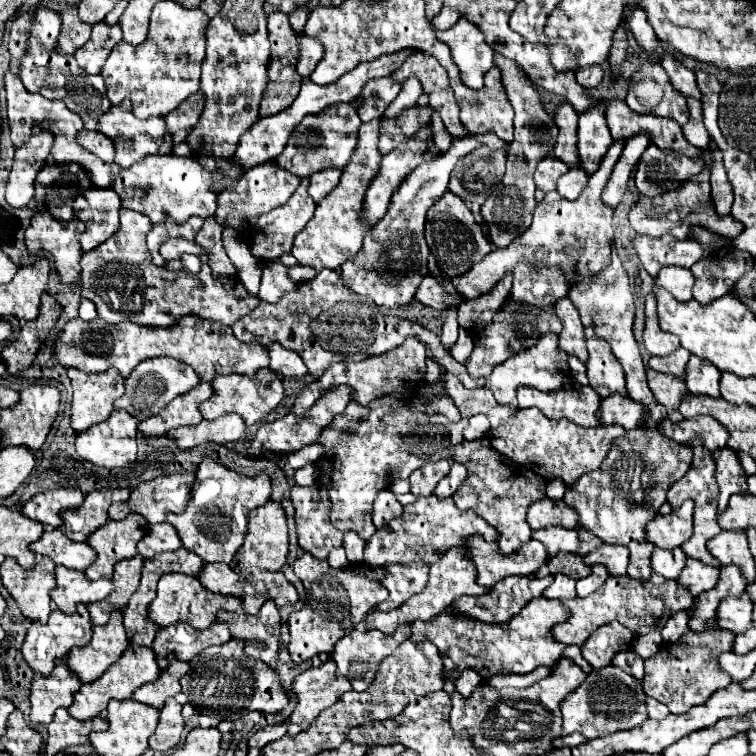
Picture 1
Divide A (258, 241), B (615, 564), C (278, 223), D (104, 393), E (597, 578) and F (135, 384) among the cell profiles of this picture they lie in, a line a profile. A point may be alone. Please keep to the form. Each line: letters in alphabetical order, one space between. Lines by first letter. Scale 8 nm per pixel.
A C
B
D
E
F

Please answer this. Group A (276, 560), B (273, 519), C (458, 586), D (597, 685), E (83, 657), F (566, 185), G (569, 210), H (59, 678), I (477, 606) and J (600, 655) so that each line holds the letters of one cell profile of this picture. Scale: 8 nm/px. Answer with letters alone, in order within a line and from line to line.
A B
C
D
E
F
G
H
I
J

